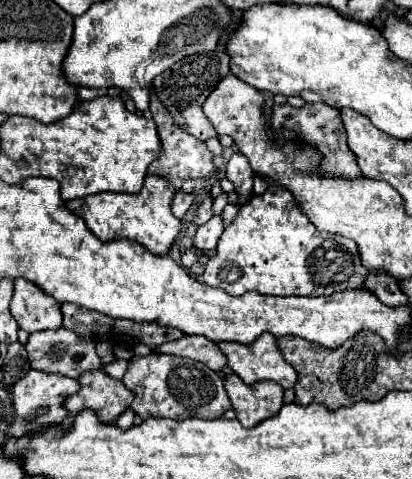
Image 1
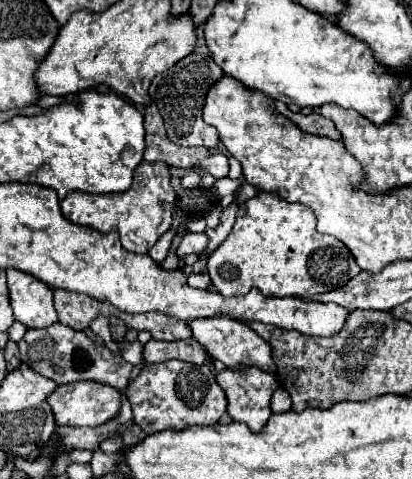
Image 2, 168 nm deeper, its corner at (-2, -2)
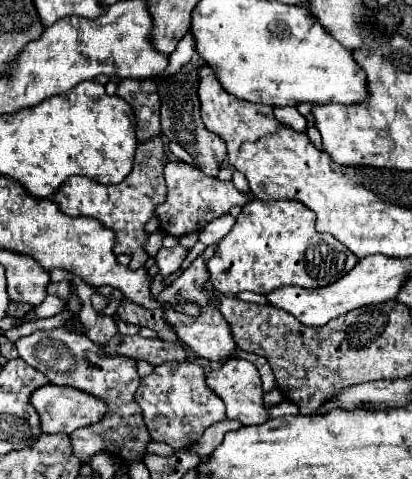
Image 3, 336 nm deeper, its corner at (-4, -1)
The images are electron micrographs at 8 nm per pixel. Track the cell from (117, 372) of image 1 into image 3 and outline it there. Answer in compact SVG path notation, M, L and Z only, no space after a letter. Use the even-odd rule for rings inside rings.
M55 328L55 330L37 330L31 336L19 338L15 342L19 356L45 374L53 384L59 386L73 386L81 388L109 404L107 416L97 422L93 428L79 428L71 438L73 454L81 462L89 462L89 458L97 452L111 452L119 456L121 460L141 460L145 454L145 444L151 440L149 432L145 430L143 418L141 418L141 408L135 402L133 394L139 386L139 374L137 374L137 362L133 358L123 358L123 356L107 356L99 350L97 344L93 344L85 334L75 334L69 332L67 328Z

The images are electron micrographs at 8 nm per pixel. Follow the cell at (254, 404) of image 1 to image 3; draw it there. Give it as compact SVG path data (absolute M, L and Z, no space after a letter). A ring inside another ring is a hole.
M233 358L225 362L219 370L213 370L207 376L207 384L211 390L219 394L219 398L227 406L227 418L239 420L241 424L263 424L267 422L267 410L263 404L263 388L261 388L261 378L257 368L241 358Z

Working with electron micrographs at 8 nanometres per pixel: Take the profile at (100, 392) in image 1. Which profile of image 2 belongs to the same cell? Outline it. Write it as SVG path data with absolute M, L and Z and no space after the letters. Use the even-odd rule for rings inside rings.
M77 381L69 385L59 385L49 397L47 403L55 415L57 427L99 427L111 421L121 409L121 395L117 389L95 383L95 381Z

